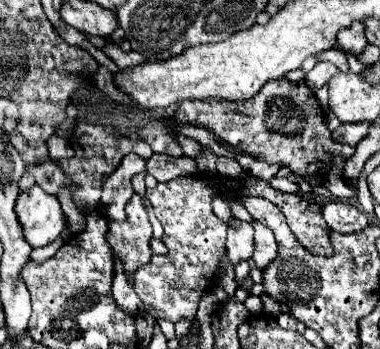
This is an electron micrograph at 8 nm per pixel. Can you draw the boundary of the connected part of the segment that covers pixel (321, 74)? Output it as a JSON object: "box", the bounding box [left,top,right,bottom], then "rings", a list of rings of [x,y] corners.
{"box":[305,63,337,91],"rings":[[[317,63],[317,65],[307,73],[305,81],[307,81],[307,85],[309,85],[313,91],[317,91],[317,89],[321,89],[335,73],[337,73],[337,67],[335,67],[333,63]]]}

